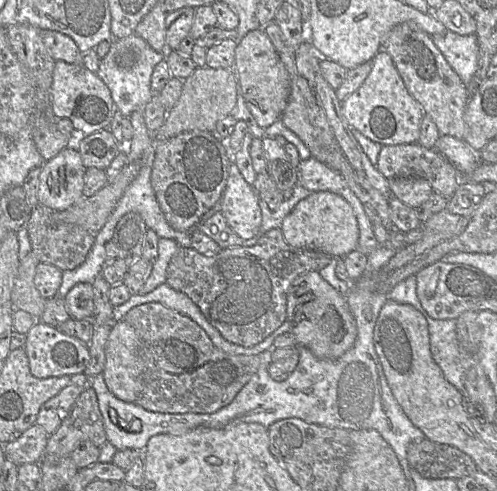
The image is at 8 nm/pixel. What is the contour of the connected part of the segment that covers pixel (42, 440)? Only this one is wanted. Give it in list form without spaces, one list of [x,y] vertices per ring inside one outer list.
[[[34,423],[16,440],[4,445],[6,459],[16,465],[40,463],[49,439],[43,427]]]

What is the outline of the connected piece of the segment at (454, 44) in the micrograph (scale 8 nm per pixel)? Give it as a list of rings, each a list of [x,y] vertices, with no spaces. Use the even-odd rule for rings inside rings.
[[[446,31],[443,35],[431,36],[448,64],[469,88],[477,67],[478,41],[475,34],[460,35]]]

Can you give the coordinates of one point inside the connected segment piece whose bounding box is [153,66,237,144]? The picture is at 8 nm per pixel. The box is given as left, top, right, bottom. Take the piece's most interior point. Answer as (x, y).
(208, 95)

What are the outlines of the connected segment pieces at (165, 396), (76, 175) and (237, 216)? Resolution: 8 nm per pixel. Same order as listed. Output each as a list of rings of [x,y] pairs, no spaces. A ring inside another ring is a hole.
[[[157,302],[133,307],[124,317],[136,332],[143,362],[143,388],[135,401],[144,409],[160,413],[214,413],[235,398],[260,365],[258,355],[232,355],[217,348],[207,333],[191,318]]]
[[[74,144],[45,162],[39,176],[39,204],[63,211],[82,198],[89,198],[83,197],[86,169]]]
[[[232,162],[220,199],[220,211],[231,229],[243,239],[253,238],[260,230],[262,212],[258,200],[259,194]]]

